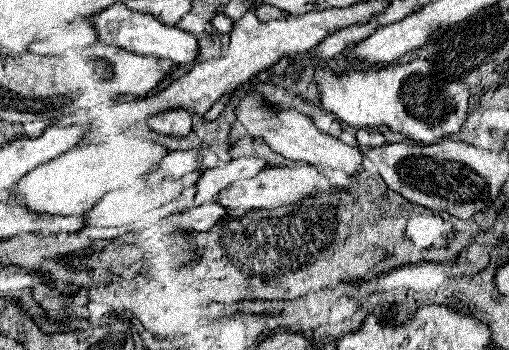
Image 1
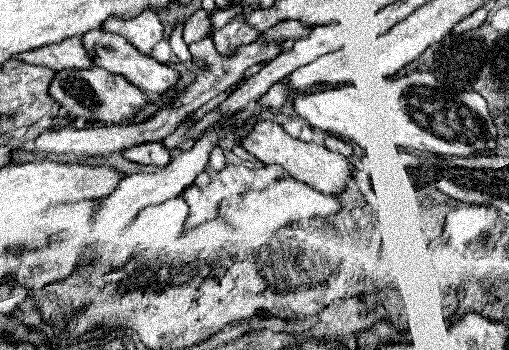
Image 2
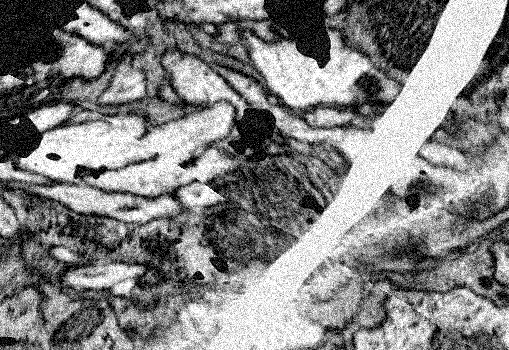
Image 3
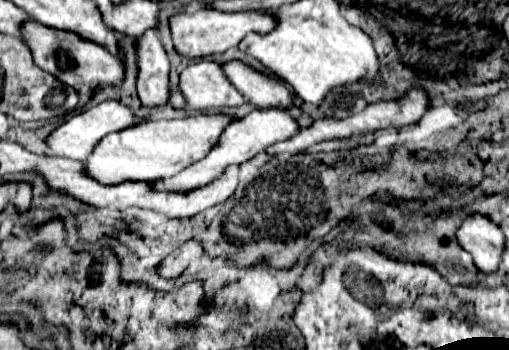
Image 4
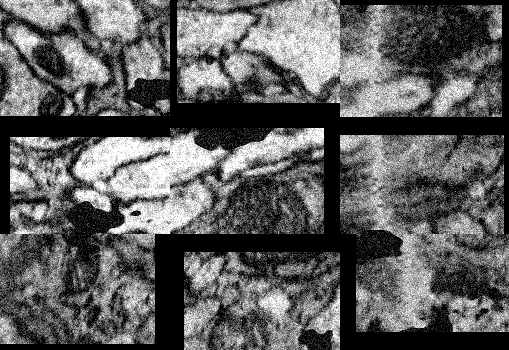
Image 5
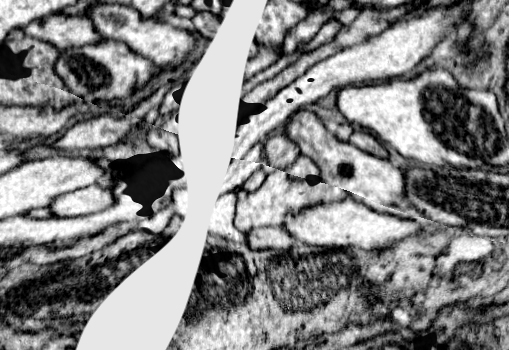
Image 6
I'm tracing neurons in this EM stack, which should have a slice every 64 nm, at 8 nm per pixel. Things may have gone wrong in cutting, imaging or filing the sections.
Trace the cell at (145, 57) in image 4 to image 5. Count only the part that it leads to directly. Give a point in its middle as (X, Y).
(142, 64)

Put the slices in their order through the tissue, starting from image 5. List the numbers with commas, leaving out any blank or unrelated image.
5, 4, 3, 1, 2, 6

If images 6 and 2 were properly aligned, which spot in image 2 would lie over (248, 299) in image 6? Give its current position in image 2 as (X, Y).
(225, 280)

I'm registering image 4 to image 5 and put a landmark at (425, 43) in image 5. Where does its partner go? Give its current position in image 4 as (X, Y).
(434, 49)

